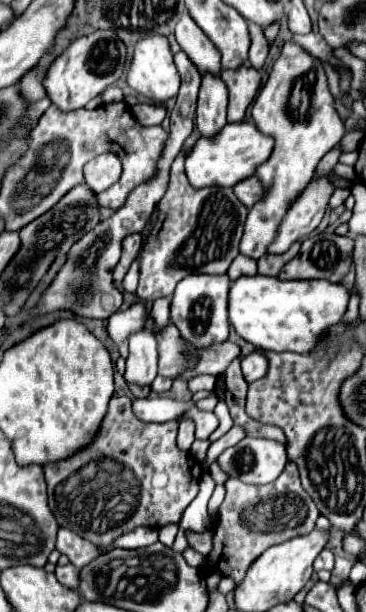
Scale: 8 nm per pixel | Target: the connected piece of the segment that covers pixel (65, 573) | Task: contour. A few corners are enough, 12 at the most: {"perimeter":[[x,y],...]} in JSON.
{"perimeter":[[73,564],[57,566],[63,586],[79,588],[79,570]]}

